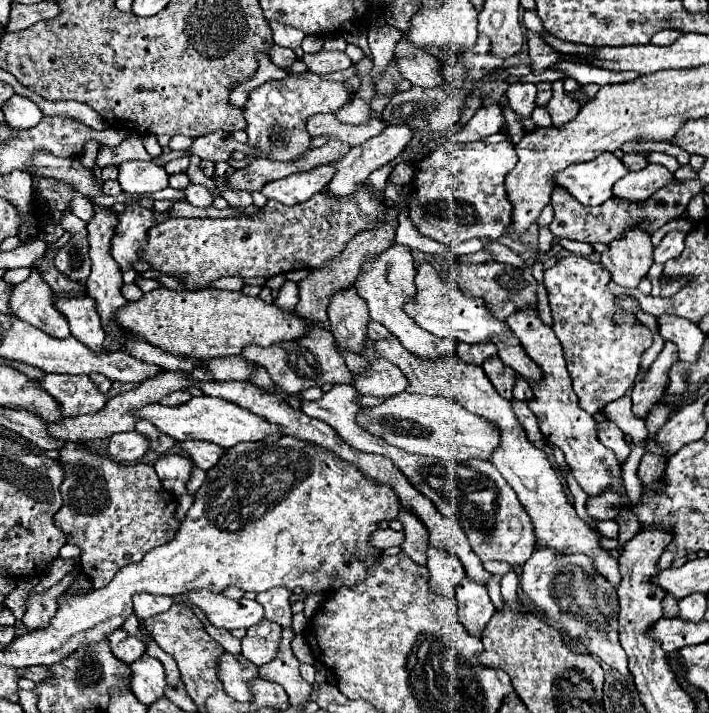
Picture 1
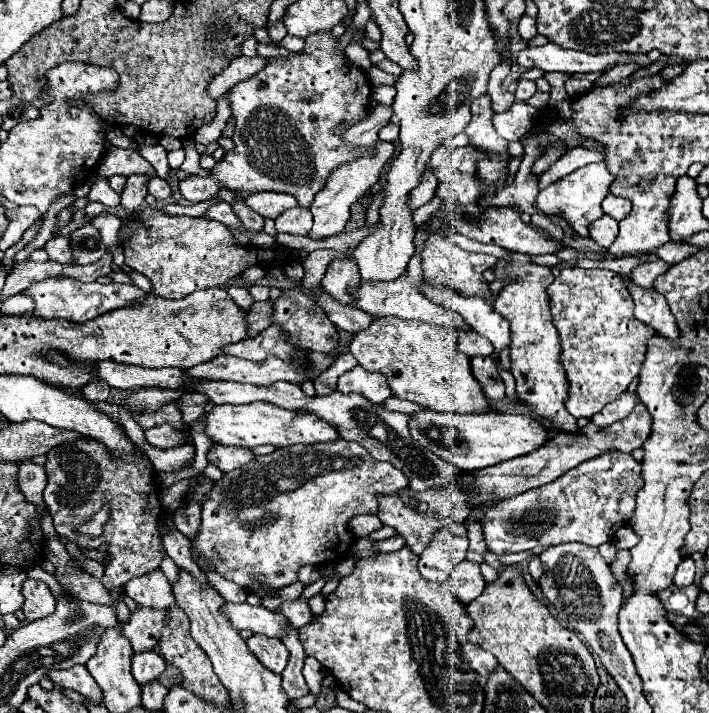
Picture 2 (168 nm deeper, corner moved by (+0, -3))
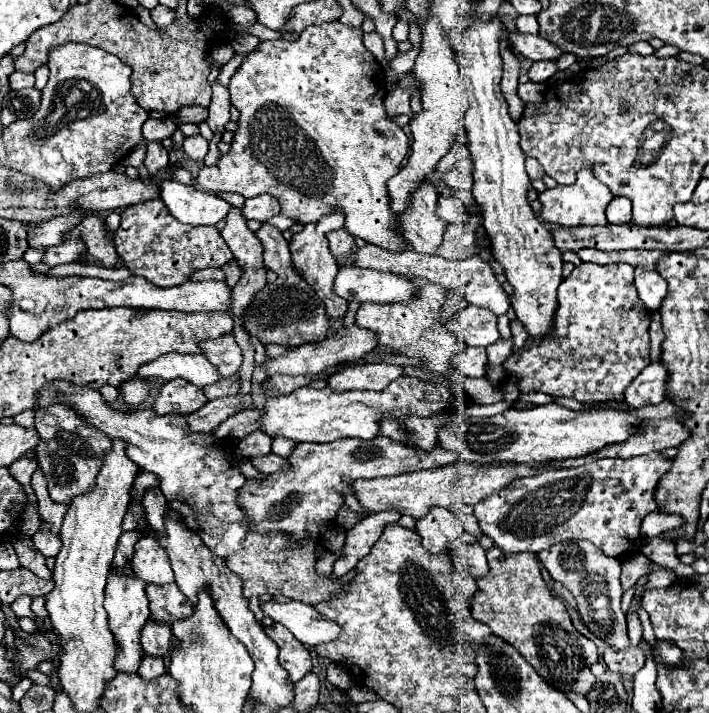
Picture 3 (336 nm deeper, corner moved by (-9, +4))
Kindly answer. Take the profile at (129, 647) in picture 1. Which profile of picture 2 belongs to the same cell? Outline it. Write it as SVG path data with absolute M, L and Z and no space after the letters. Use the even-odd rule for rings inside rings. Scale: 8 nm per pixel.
M137 608L131 612L129 622L123 626L123 634L127 636L135 652L153 650L157 646L165 620L167 620L167 610Z

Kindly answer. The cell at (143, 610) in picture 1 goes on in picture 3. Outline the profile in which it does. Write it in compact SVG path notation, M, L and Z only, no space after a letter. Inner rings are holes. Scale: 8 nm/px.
M154 535L138 539L130 567L134 569L136 577L142 579L144 583L152 583L160 587L174 583L174 573L168 555Z

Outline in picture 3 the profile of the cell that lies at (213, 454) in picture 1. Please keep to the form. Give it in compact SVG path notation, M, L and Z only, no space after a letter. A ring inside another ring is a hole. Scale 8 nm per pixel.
M266 453L266 455L256 455L252 457L252 465L260 471L260 473L274 473L278 469L286 469L288 463L284 463L282 457L274 455L274 453Z

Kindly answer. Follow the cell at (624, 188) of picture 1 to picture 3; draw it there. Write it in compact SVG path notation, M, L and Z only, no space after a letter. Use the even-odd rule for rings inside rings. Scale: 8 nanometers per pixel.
M614 197L606 209L606 219L612 225L626 225L632 219L632 201L628 197Z

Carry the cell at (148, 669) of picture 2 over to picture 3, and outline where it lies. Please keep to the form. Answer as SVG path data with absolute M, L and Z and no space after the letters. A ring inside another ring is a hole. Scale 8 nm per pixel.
M148 621L144 625L142 637L140 637L144 655L166 657L168 655L168 649L170 649L170 637L172 637L172 631L170 631L170 627L166 623Z

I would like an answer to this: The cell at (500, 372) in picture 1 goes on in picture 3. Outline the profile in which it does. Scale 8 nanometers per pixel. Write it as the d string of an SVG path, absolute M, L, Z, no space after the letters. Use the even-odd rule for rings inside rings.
M468 347L464 349L464 353L458 353L456 357L452 357L452 363L468 377L478 377L478 379L486 377L486 363L488 363L486 349Z

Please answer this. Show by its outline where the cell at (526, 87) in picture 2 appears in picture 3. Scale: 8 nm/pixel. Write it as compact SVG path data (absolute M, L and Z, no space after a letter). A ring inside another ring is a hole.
M538 61L538 63L532 63L532 67L530 67L530 71L528 71L528 77L530 77L530 81L534 81L534 83L544 83L544 81L548 81L556 71L558 71L558 69L556 69L554 61Z

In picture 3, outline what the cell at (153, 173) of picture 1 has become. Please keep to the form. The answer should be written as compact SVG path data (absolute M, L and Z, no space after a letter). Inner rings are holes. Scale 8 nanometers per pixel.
M162 181L160 199L180 223L190 225L216 225L232 209L224 199L176 181Z

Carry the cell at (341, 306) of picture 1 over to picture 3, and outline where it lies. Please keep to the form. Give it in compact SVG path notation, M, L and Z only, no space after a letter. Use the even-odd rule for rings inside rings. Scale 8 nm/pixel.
M338 229L338 231L328 233L328 241L330 241L330 251L340 267L354 265L354 259L350 255L356 253L358 247L354 243L354 237L346 229Z

